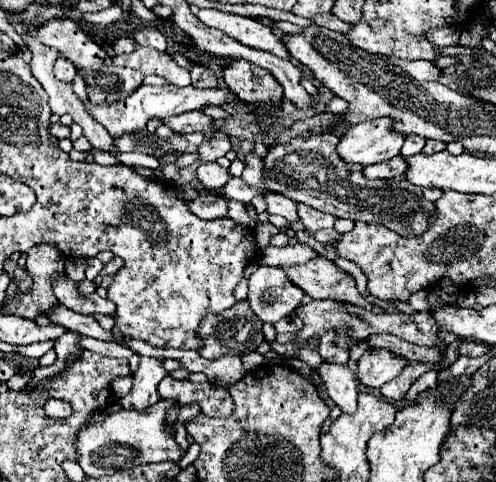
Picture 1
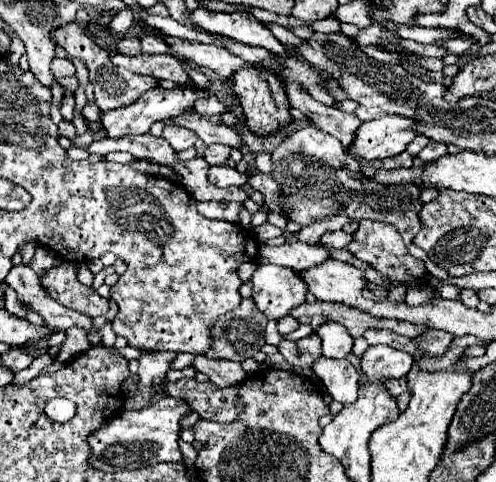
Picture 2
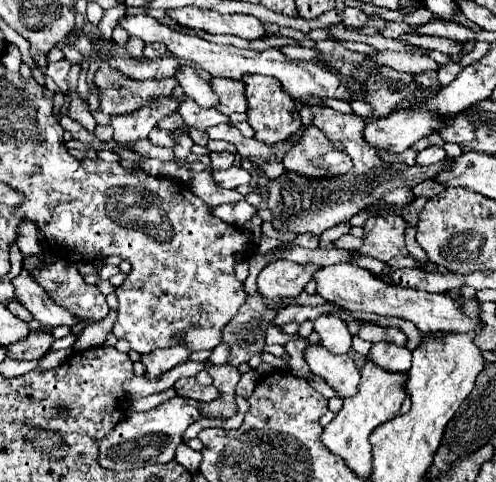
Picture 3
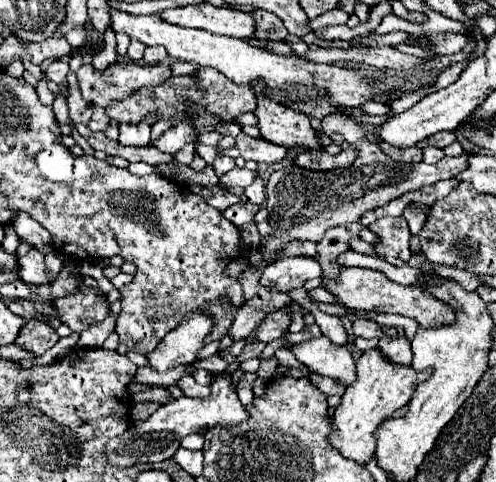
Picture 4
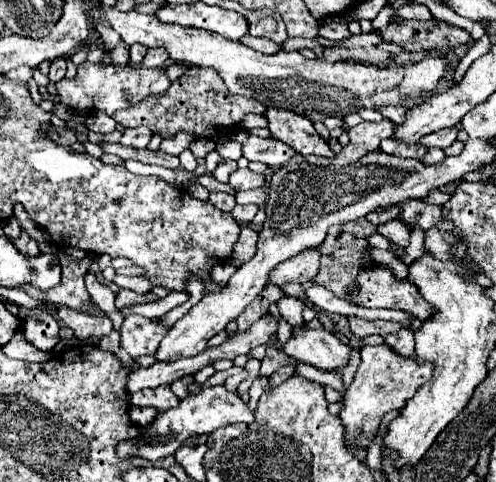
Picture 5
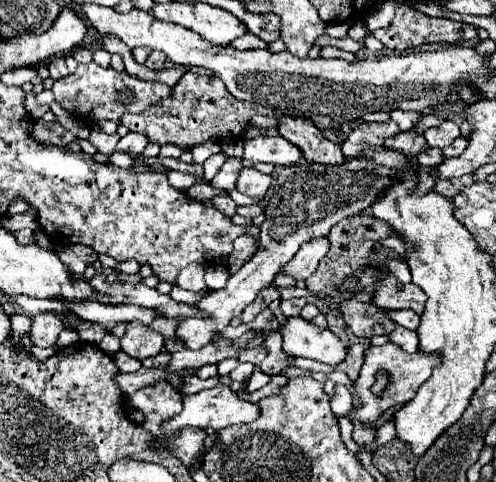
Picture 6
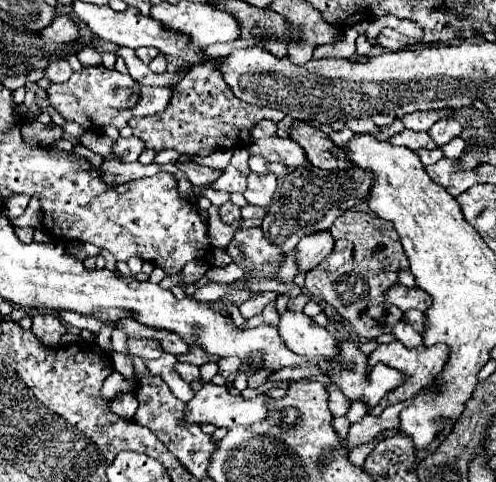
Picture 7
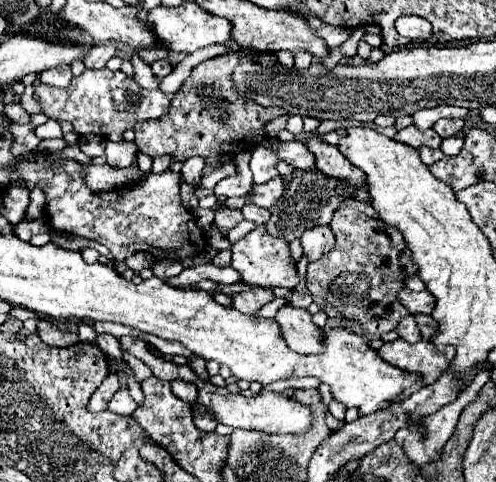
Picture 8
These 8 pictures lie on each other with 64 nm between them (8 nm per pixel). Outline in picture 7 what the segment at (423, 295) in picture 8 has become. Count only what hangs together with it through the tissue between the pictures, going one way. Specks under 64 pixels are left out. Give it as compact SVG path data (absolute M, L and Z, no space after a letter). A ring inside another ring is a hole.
M396 282L388 292L386 292L386 302L394 304L396 308L400 310L410 310L410 308L416 308L420 312L426 312L428 310L428 304L432 302L432 298L420 290L420 288L408 288L408 286L402 286L400 282Z

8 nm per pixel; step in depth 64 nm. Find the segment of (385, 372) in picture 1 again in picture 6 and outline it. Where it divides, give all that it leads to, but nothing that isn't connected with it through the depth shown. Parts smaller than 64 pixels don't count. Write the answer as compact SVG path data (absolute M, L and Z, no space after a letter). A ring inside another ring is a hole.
M398 326L394 332L388 334L388 338L390 338L390 342L398 344L398 346L400 346L404 352L408 352L408 354L418 352L418 336L416 336L416 332L412 332L412 330L408 330L408 328Z

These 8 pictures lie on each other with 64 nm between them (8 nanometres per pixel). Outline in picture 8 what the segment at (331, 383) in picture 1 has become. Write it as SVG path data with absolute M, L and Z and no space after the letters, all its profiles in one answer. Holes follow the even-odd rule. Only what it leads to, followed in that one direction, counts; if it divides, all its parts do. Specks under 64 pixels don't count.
M282 306L276 314L280 332L290 350L298 354L320 354L324 350L324 332L312 322L308 310Z

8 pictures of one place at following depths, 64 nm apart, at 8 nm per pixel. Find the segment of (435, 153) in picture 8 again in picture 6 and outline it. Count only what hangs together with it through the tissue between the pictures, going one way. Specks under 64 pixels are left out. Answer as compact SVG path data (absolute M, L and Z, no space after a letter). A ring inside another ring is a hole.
M428 148L428 150L422 152L420 156L416 156L416 160L418 160L418 164L422 164L422 166L436 166L436 164L440 164L440 162L444 160L444 154L442 154L440 148Z

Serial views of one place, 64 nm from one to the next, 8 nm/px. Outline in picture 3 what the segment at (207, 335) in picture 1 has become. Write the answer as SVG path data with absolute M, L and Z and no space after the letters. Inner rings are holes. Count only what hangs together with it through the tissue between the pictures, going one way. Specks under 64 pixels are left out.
M252 294L246 298L236 316L222 330L222 342L230 348L228 362L232 366L240 366L254 354L262 352L266 328L268 322L274 320L274 316L276 314L272 310L264 308L264 300L260 300L260 294Z

